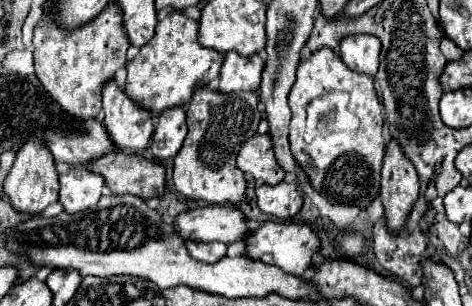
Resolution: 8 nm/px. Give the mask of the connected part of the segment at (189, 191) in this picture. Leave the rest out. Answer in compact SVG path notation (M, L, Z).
M199 88L193 94L193 100L187 108L187 138L179 154L175 156L175 166L173 166L173 184L175 188L189 200L205 200L209 204L219 204L219 206L237 206L245 200L245 174L237 168L235 158L241 150L241 146L257 134L261 114L257 110L257 94L221 94L213 92L209 88Z

